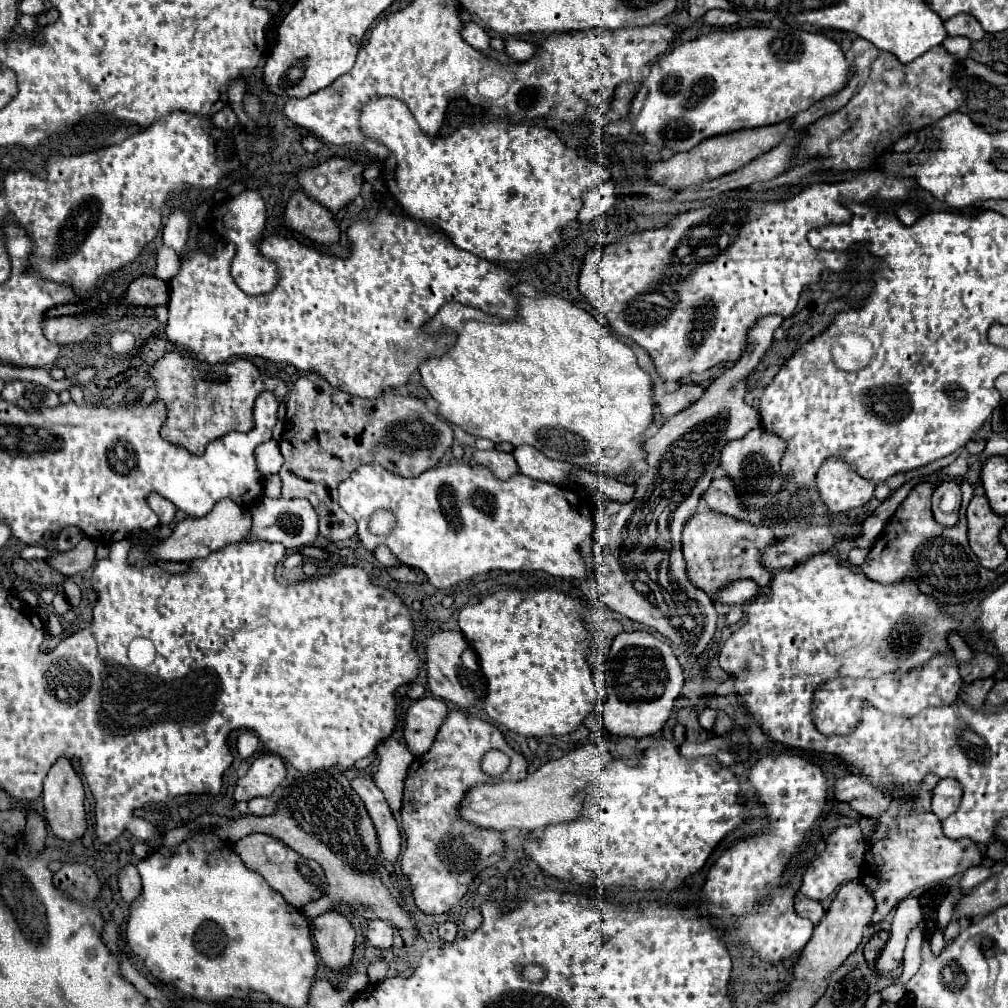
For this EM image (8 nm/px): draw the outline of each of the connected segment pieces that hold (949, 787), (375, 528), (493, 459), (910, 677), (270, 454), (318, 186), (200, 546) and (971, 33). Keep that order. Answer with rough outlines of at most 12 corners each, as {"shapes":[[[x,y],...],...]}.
{"shapes":[[[953,778],[933,788],[935,816],[945,820],[959,808],[963,790]],[[377,510],[369,520],[369,530],[387,536],[395,528],[395,516]],[[475,450],[473,458],[489,466],[499,478],[517,472],[511,454]],[[951,652],[907,674],[839,678],[813,698],[821,732],[851,732],[861,700],[915,716],[957,700]],[[275,440],[255,450],[257,468],[266,477],[277,474],[283,456]],[[331,158],[299,174],[303,192],[339,214],[363,184],[361,164]],[[231,500],[187,518],[147,548],[187,562],[247,538],[251,514]],[[969,14],[945,20],[949,36],[981,40],[981,24]]]}

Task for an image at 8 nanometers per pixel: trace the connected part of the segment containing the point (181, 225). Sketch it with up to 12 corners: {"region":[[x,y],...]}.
{"region":[[175,210],[163,228],[163,244],[181,256],[189,218]]}

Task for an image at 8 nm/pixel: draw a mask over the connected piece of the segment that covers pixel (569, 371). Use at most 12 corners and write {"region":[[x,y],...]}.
{"region":[[557,296],[457,332],[419,368],[477,438],[625,476],[653,378]]}

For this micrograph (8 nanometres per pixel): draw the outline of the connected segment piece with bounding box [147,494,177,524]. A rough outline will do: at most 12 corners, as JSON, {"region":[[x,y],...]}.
{"region":[[151,494],[147,502],[161,524],[171,524],[177,508],[169,500]]}

